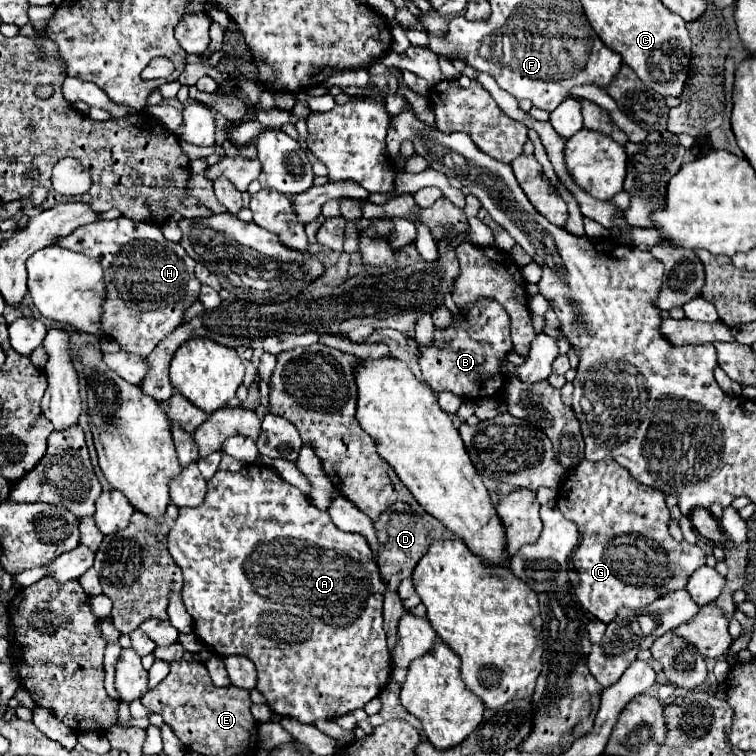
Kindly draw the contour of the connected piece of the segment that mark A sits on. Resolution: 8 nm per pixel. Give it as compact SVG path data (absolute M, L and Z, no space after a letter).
M253 463L245 465L241 471L217 471L211 481L207 481L207 495L199 507L179 507L179 517L175 521L175 527L167 535L167 547L175 563L183 571L183 603L187 613L193 617L193 633L199 637L199 641L215 655L227 657L227 655L243 655L251 659L259 673L257 689L265 695L269 701L269 707L283 715L299 719L301 723L313 723L315 719L331 719L345 713L351 713L355 709L365 707L373 697L377 697L383 687L391 681L391 653L387 649L385 629L383 629L383 593L385 583L379 575L375 555L367 541L357 533L343 533L337 529L329 517L327 511L319 511L313 507L313 503L303 495L297 487L285 483L279 473L267 465Z

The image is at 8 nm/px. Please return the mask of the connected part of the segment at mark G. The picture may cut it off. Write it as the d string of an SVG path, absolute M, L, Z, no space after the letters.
M583 459L575 469L569 471L559 491L557 505L561 513L569 521L573 521L581 533L581 543L577 545L571 559L571 569L579 573L579 585L573 587L573 591L583 609L603 623L611 623L619 607L641 609L659 599L661 595L683 589L693 571L705 565L705 553L699 545L675 541L669 535L667 523L671 517L665 505L665 493L639 483L625 467L621 467L615 461L605 463L605 459L603 461Z

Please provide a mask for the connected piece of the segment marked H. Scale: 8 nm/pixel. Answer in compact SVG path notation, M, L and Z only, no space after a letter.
M125 217L95 221L59 239L57 245L101 261L107 283L101 323L105 333L111 335L123 351L147 357L155 345L177 327L177 313L183 313L197 301L201 285L193 275L195 261L179 243L167 241L157 225Z

